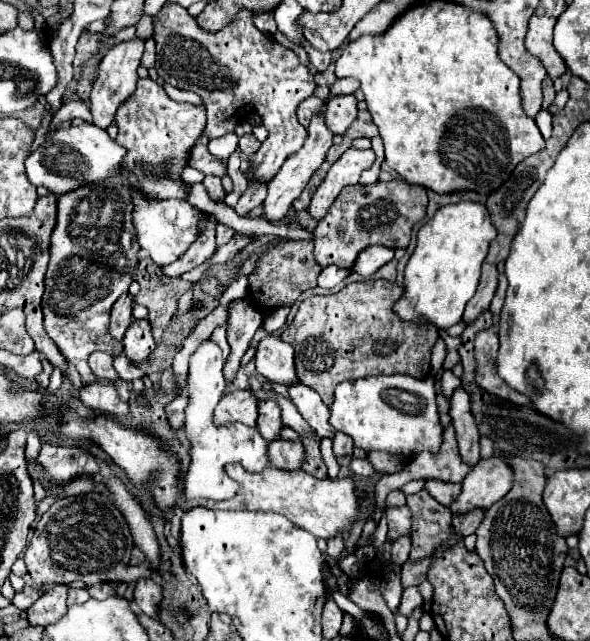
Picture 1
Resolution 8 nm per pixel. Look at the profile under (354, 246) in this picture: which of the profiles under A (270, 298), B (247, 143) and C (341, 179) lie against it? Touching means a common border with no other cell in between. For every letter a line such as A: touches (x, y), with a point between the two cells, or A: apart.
A: touches (314, 256)
B: apart
C: touches (336, 198)

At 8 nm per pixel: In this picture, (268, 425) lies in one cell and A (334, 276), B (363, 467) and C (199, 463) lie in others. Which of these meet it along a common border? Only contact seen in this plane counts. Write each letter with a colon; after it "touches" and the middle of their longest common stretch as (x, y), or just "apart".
A: apart
B: apart
C: touches (260, 434)

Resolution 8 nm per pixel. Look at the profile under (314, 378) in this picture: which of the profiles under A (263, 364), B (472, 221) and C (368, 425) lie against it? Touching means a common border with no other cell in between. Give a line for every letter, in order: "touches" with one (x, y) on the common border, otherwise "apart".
A: touches (293, 355)
B: touches (409, 322)
C: touches (374, 375)

